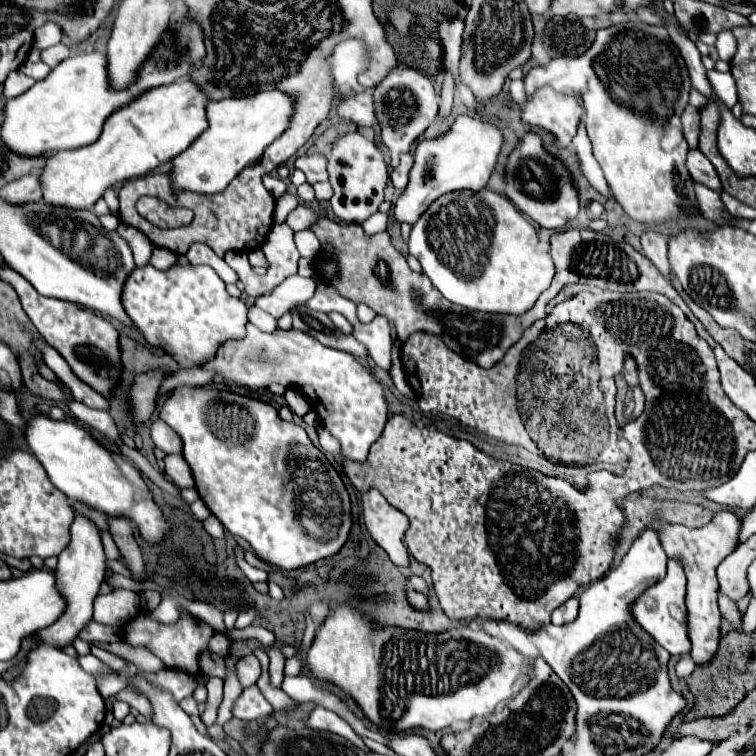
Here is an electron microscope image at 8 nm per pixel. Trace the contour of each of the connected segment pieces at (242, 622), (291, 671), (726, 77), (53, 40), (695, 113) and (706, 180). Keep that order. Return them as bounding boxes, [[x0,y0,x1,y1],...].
[[235,608,257,629],[284,657,304,676],[707,68,737,108],[33,22,63,50],[681,106,701,148],[687,150,723,192]]

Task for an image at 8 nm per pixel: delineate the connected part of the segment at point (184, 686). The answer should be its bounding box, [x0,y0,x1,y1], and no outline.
[145,670,197,700]

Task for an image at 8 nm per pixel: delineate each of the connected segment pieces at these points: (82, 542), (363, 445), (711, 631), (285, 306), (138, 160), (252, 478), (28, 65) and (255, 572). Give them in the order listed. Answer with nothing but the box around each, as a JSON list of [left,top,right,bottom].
[[33,516,105,648],[205,324,387,460],[657,512,739,666],[255,274,317,318],[41,80,207,210],[159,386,353,570],[21,62,51,80],[235,546,268,583]]

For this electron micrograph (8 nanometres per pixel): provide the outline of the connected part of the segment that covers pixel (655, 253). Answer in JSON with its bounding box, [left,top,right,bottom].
[641,230,671,278]

